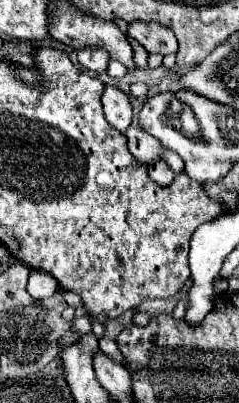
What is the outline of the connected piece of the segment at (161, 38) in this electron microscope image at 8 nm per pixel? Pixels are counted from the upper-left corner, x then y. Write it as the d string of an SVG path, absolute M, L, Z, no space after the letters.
M135 22L129 24L129 36L135 38L147 52L159 52L159 54L177 54L177 40L169 28L161 24L147 24L147 22Z

